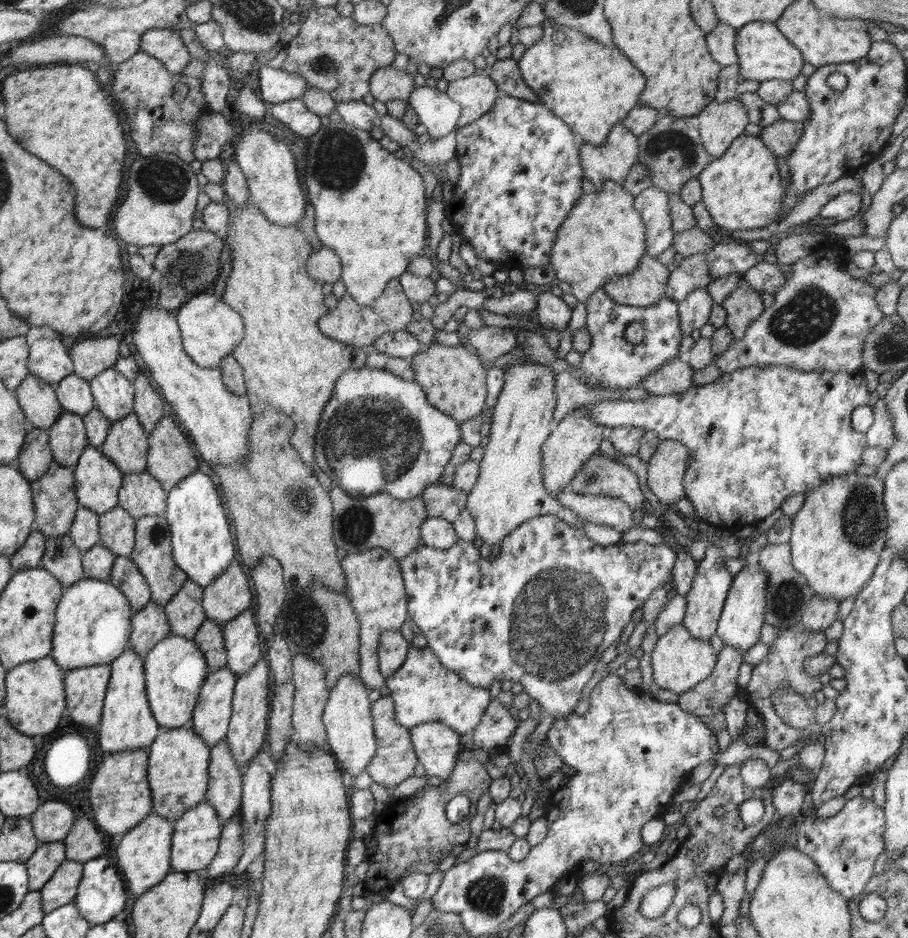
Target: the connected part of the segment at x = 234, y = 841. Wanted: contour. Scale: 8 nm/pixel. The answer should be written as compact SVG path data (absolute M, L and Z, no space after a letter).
M236 813L222 826L219 847L208 868L208 883L217 882L217 878L228 874L238 864L244 852L240 815Z

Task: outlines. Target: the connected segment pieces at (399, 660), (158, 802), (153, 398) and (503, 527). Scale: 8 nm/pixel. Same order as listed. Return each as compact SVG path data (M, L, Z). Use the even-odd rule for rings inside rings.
M388 630L380 635L377 648L379 671L385 677L394 674L405 661L409 647L399 630Z
M189 725L161 729L148 749L147 775L152 793L151 813L159 814L173 823L187 810L205 800L209 783L208 765L211 761L211 749Z
M140 370L133 385L135 390L133 412L136 413L144 432L149 435L163 417L166 402L160 390L157 390L154 383L150 381L148 373L144 375Z
M520 361L504 370L504 385L497 404L489 412L492 422L490 422L489 436L483 443L485 451L479 462L480 472L476 484L467 494L465 506L473 516L477 536L495 550L504 537L535 516L553 514L572 528L580 528L580 530L583 528L578 516L568 507L564 508L555 497L549 495L543 483L542 445L553 431L552 420L554 420L553 412L556 406L554 385L555 372L543 364Z

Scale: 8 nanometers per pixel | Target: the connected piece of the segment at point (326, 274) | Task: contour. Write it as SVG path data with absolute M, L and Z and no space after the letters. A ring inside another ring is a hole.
M327 246L313 249L306 261L308 276L321 283L334 284L341 278L342 265L340 257Z

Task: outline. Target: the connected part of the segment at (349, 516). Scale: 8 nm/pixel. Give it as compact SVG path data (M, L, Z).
M336 486L329 495L333 504L333 541L337 548L344 548L348 555L384 548L392 557L400 560L422 545L420 525L429 515L421 496L401 501L388 493L376 493L356 499Z

